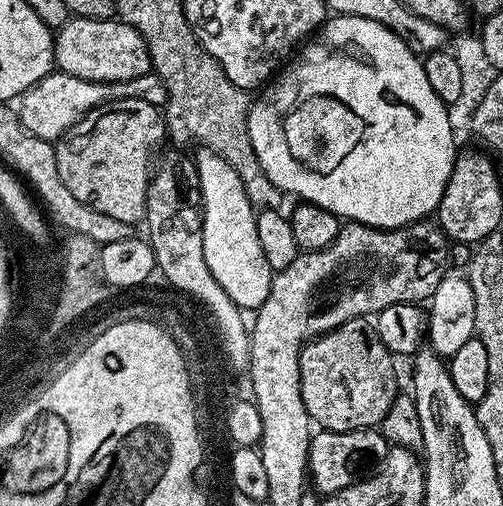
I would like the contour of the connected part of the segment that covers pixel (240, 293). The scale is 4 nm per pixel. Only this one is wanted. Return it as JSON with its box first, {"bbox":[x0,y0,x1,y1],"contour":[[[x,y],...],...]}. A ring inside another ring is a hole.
{"bbox":[197,148,274,311],"contour":[[[198,148],[197,181],[201,184],[203,208],[203,259],[215,275],[215,283],[231,295],[231,299],[242,311],[256,311],[264,303],[271,291],[274,270],[263,255],[263,246],[259,244],[257,213],[243,191],[243,179],[235,175],[235,167],[215,151]]]}

